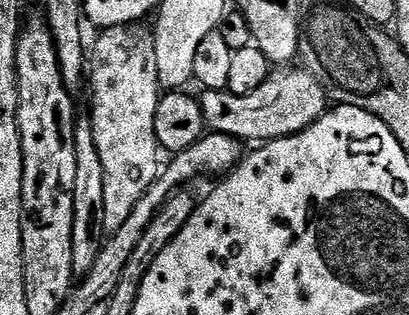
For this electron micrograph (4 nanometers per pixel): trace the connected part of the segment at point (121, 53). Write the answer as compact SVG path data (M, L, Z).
M143 22L127 23L121 27L106 27L99 32L100 36L96 39L96 44L90 47L90 83L92 79L92 91L96 94L90 118L92 121L92 132L94 139L98 145L98 157L102 157L102 173L106 173L106 213L104 214L104 230L111 233L122 229L122 224L130 218L130 212L134 210L134 205L138 205L138 201L142 201L142 197L146 193L146 189L150 189L150 185L158 178L162 170L162 148L156 139L154 133L154 117L156 110L160 104L162 88L160 78L158 77L158 57L156 56L156 37L151 26L145 25Z

